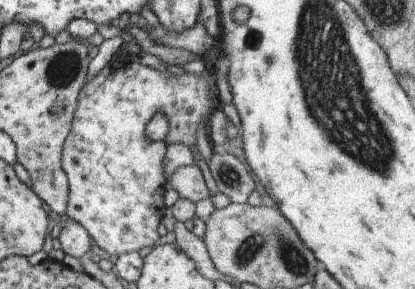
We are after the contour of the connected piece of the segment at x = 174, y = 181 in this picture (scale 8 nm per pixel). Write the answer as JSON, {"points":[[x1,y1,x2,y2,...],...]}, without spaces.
{"points":[[195,164,180,167,178,171,174,171,174,175,168,181,177,192,178,197,188,199,192,203,211,197,206,179,204,179,202,171]]}

